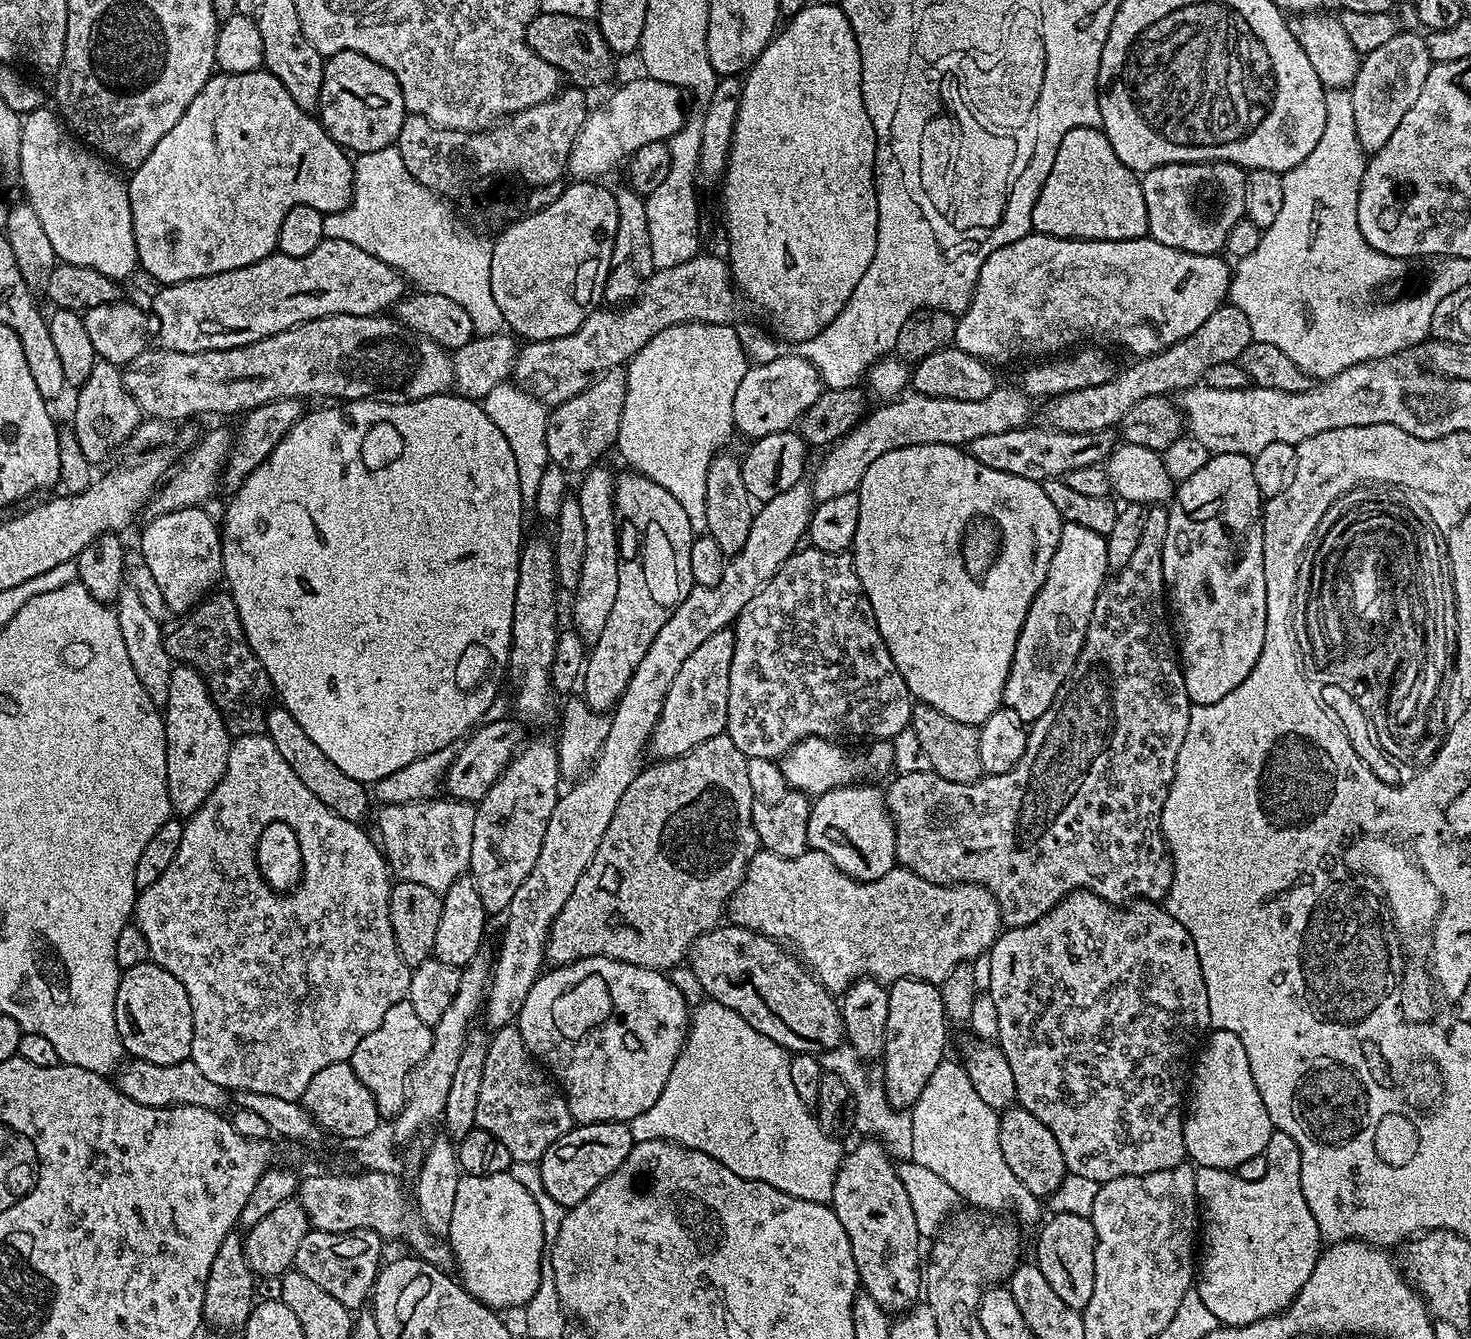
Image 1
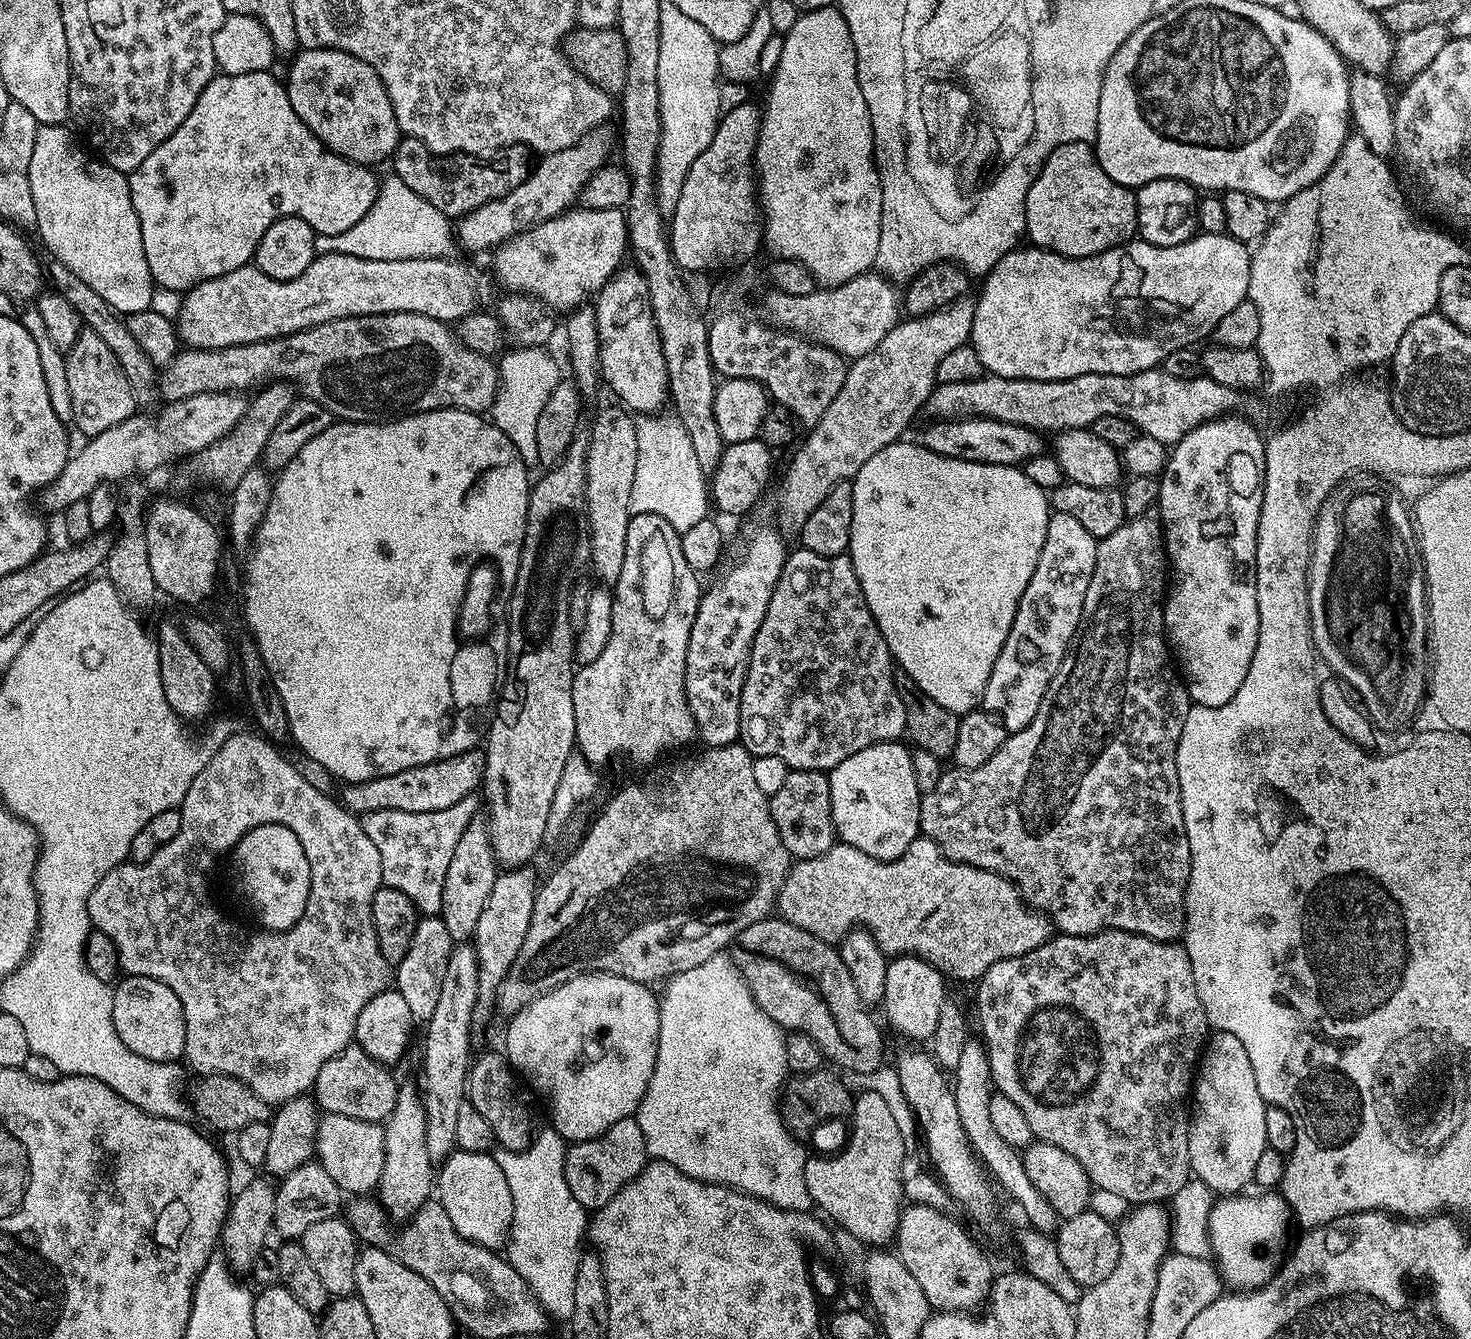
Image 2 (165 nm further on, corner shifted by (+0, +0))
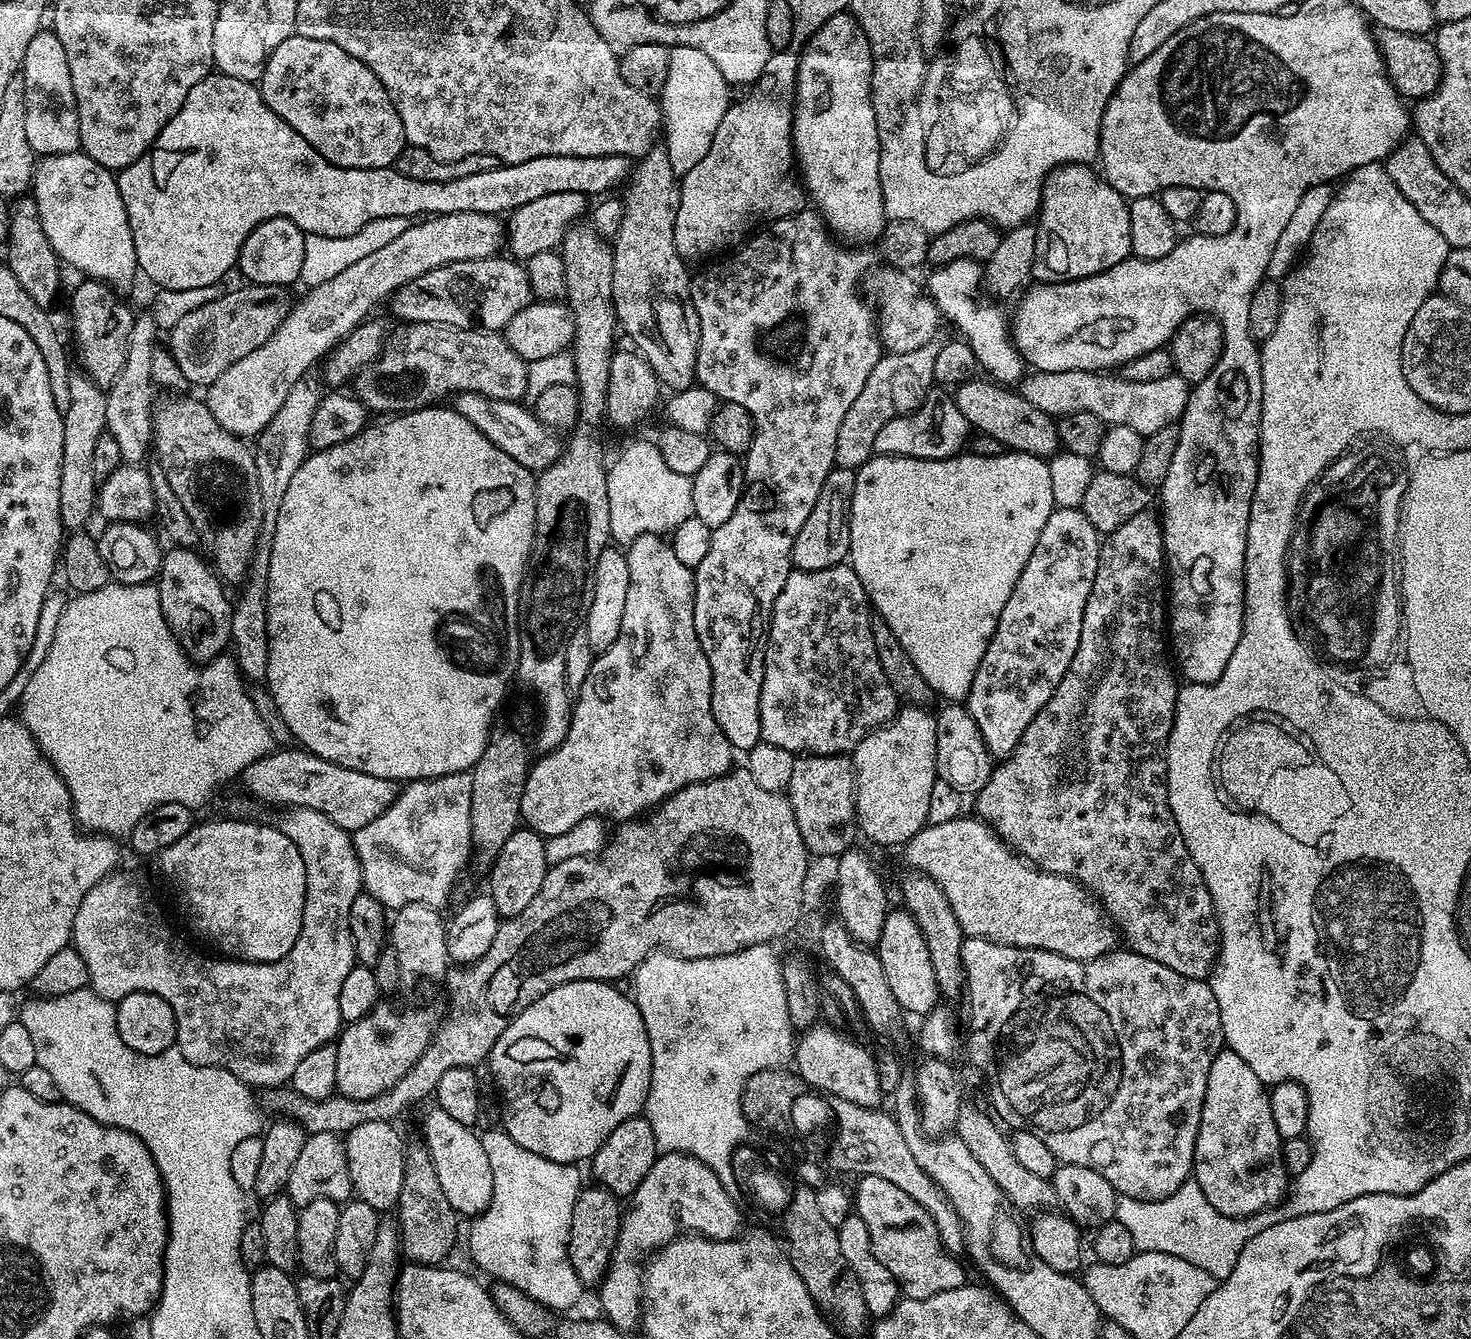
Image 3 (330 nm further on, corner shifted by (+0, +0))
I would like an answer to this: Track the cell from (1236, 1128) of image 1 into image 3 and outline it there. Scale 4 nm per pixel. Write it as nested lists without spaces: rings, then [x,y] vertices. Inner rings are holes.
[[[1222,1050],[1214,1058],[1214,1062],[1210,1066],[1210,1074],[1206,1082],[1206,1098],[1202,1106],[1202,1114],[1200,1115],[1200,1129],[1198,1130],[1198,1138],[1196,1139],[1196,1149],[1194,1150],[1194,1158],[1192,1159],[1192,1176],[1196,1180],[1198,1186],[1202,1188],[1203,1194],[1206,1194],[1207,1201],[1210,1202],[1214,1209],[1228,1216],[1250,1216],[1255,1212],[1269,1209],[1279,1205],[1285,1199],[1286,1193],[1290,1188],[1290,1174],[1284,1168],[1284,1162],[1280,1159],[1280,1145],[1282,1143],[1278,1134],[1278,1126],[1274,1126],[1274,1114],[1270,1114],[1270,1102],[1268,1101],[1269,1089],[1266,1087],[1265,1081],[1258,1078],[1258,1074],[1254,1074],[1254,1070],[1246,1062],[1242,1062],[1242,1058],[1238,1058],[1238,1054],[1234,1054],[1230,1050]]]

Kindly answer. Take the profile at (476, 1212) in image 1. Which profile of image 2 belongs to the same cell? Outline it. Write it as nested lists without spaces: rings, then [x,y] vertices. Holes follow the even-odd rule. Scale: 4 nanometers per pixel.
[[[453,1151],[438,1168],[438,1202],[446,1214],[450,1214],[450,1222],[454,1222],[454,1230],[458,1230],[462,1238],[493,1250],[507,1245],[514,1202],[509,1183],[492,1154]]]

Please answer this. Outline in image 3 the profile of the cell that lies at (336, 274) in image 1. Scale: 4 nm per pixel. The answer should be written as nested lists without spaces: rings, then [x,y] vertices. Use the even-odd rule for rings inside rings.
[[[497,254],[486,260],[454,262],[422,274],[417,280],[411,280],[392,293],[390,305],[392,304],[393,314],[400,322],[448,324],[452,328],[481,328],[485,332],[499,333],[510,322],[510,318],[518,314],[518,310],[522,310],[534,300],[527,267],[515,259],[503,260],[502,257],[503,255]]]

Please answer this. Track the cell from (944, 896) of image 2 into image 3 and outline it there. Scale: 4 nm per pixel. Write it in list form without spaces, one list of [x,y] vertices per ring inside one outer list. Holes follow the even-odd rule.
[[[961,814],[950,822],[925,824],[922,830],[918,830],[918,834],[914,834],[914,838],[910,838],[907,844],[903,845],[902,852],[904,852],[905,858],[908,859],[907,867],[909,869],[925,872],[930,878],[934,878],[934,882],[938,882],[942,886],[942,890],[946,894],[946,902],[950,902],[950,910],[954,910],[954,918],[958,918],[958,926],[962,926],[965,937],[981,936],[990,942],[998,942],[1006,946],[1041,948],[1042,950],[1050,950],[1054,954],[1062,954],[1066,958],[1074,958],[1075,960],[1093,960],[1099,956],[1105,956],[1107,952],[1111,952],[1117,947],[1117,929],[1106,915],[1103,907],[1098,903],[1096,897],[1088,889],[1076,883],[1075,880],[1071,880],[1068,876],[1056,876],[1052,872],[1046,872],[1044,869],[1036,867],[1035,864],[1029,864],[1023,856],[1013,852],[990,825],[985,824],[983,820],[975,815],[969,814],[967,816],[967,814]]]

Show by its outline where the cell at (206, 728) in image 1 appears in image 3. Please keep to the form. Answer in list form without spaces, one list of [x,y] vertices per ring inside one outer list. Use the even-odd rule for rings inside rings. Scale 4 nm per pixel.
[[[169,547],[163,553],[155,587],[162,606],[161,616],[166,618],[179,651],[185,652],[189,660],[214,660],[229,647],[234,604],[230,598],[228,601],[225,585],[213,565],[196,548]]]

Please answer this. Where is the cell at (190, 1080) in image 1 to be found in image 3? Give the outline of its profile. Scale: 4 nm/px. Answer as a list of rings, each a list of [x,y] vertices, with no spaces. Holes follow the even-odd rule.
[[[492,952],[492,956],[488,956],[488,960],[481,957],[472,964],[451,965],[449,967],[444,979],[444,986],[446,986],[450,996],[450,1006],[448,1005],[447,1014],[441,1021],[439,1030],[435,1032],[434,1038],[428,1043],[426,1050],[423,1051],[422,1057],[418,1058],[418,1062],[390,1090],[383,1091],[382,1094],[368,1099],[352,1099],[337,1094],[326,1099],[314,1100],[298,1094],[290,1086],[281,1086],[279,1088],[269,1088],[265,1091],[265,1109],[276,1112],[272,1114],[283,1114],[285,1117],[299,1122],[309,1135],[314,1133],[341,1135],[348,1133],[354,1126],[360,1126],[364,1122],[395,1121],[398,1119],[396,1117],[414,1102],[420,1102],[426,1097],[429,1099],[435,1093],[439,1079],[446,1074],[447,1070],[477,1067],[483,1059],[485,1061],[491,1055],[494,1043],[501,1037],[509,1021],[507,1017],[498,1014],[495,1005],[484,997],[484,984],[487,984],[488,980],[491,979],[492,968],[496,968],[496,964],[500,964],[500,960],[504,960],[504,956],[496,956],[496,952]]]

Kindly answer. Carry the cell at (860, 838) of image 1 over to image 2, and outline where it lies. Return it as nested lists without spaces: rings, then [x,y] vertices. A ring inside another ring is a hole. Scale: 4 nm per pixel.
[[[887,740],[866,746],[866,750],[850,754],[846,762],[838,762],[827,777],[830,782],[832,821],[839,843],[862,850],[862,854],[870,854],[870,858],[896,860],[904,856],[910,842],[921,835],[922,794],[918,790],[918,778],[914,778],[912,752],[907,743]]]

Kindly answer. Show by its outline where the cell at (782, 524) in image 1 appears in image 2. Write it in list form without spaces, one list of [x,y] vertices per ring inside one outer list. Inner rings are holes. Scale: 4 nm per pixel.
[[[971,295],[961,296],[954,303],[946,305],[928,315],[901,319],[900,323],[870,350],[870,354],[855,357],[848,364],[846,382],[842,382],[842,390],[834,397],[834,402],[826,406],[822,418],[811,425],[812,433],[804,440],[804,446],[795,454],[784,478],[784,493],[780,496],[780,512],[793,524],[793,529],[799,530],[818,506],[822,506],[822,498],[838,486],[838,482],[852,480],[878,454],[878,450],[886,450],[886,446],[897,443],[900,436],[908,428],[908,423],[916,416],[919,408],[923,409],[936,387],[936,371],[938,362],[950,354],[950,350],[958,350],[958,346],[968,344],[972,327],[976,301]]]

